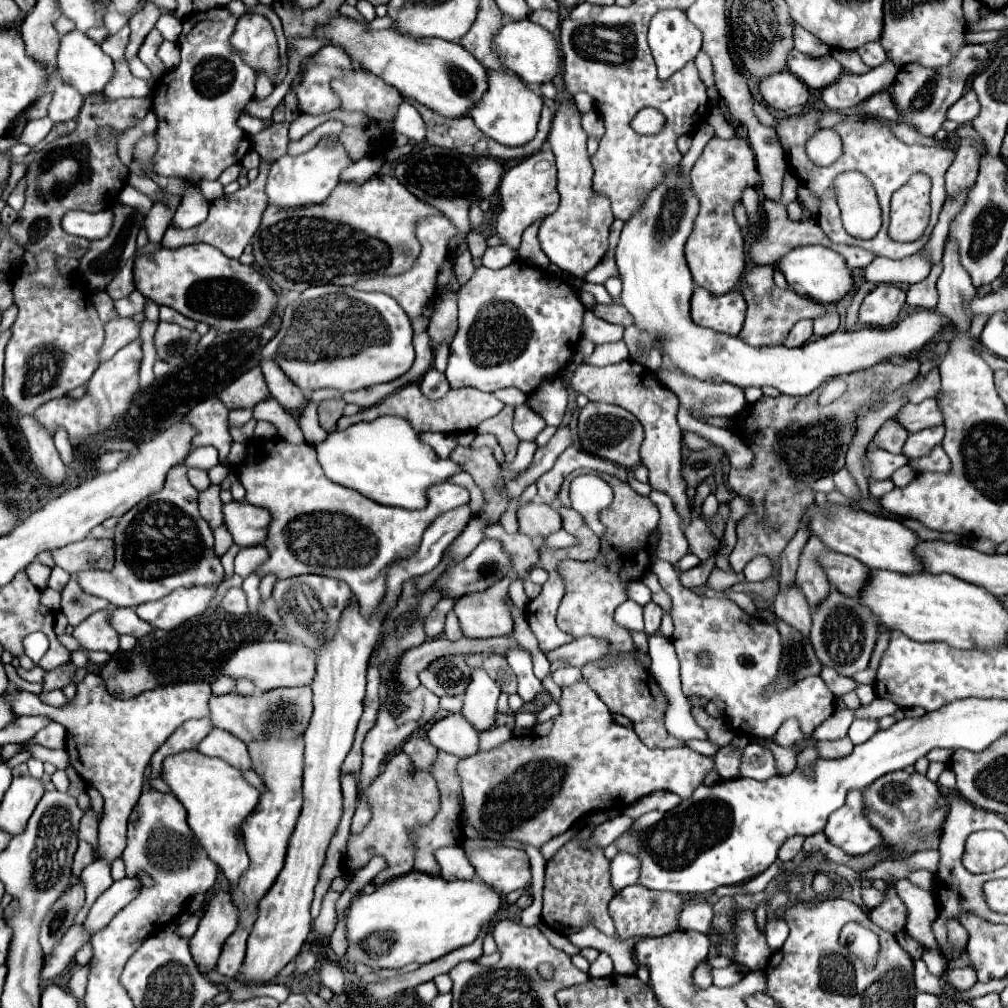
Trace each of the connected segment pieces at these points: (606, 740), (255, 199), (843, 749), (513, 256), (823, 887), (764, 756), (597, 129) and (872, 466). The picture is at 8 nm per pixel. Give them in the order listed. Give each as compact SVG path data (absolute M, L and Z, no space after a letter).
M583 680L561 688L559 708L561 716L553 720L553 728L547 736L513 736L507 740L507 744L501 744L491 752L477 752L475 756L459 762L457 770L461 776L467 820L485 838L509 838L541 848L553 836L569 830L589 812L611 808L623 810L639 800L639 796L647 796L655 790L669 790L681 798L687 798L701 784L707 770L713 770L713 758L701 756L687 746L671 750L647 748L637 738L633 728L625 728L613 722L607 706Z
M261 164L259 168L259 176L249 182L247 188L243 190L237 190L235 194L231 196L221 196L217 200L213 200L209 204L209 216L205 222L193 226L193 228L177 228L173 224L167 226L165 230L165 236L161 240L161 246L165 248L179 248L179 246L185 246L185 244L199 244L199 242L205 242L209 246L215 246L219 248L225 256L229 258L239 258L245 250L245 246L249 244L251 236L255 234L259 222L261 222L261 214L263 210L267 208L267 194L265 194L265 180L267 180L267 166L263 168L265 164Z
M845 736L845 738L841 738L841 740L827 740L827 742L809 742L809 746L813 746L821 758L847 756L847 752L851 752L851 748L853 748L853 744L851 744L851 740L849 740L847 736Z
M501 244L501 246L495 246L495 248L487 248L481 262L483 266L487 268L493 268L493 270L499 270L499 268L505 268L509 266L511 262L515 262L519 258L519 250L507 246L507 244Z
M817 874L813 880L813 888L815 888L815 892L820 896L828 896L829 892L833 890L833 884L831 884L831 880L829 880L829 876L827 874Z
M747 744L743 752L741 776L753 780L769 780L773 776L779 776L773 752L761 744Z
M591 110L589 114L585 114L581 118L581 126L587 132L587 136L593 136L593 138L601 138L603 132L605 132L603 118L599 118L599 112L597 110Z
M873 450L873 452L867 452L867 464L869 464L869 478L875 478L875 480L887 480L891 478L891 474L905 466L907 464L907 456L903 454L889 454L889 452L883 452L883 450Z

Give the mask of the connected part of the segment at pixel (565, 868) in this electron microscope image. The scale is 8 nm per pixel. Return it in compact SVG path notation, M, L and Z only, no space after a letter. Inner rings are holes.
M583 826L579 836L567 842L563 848L559 848L545 868L541 920L563 936L571 936L573 932L581 930L587 922L595 922L595 926L607 936L615 934L613 920L607 912L607 904L615 894L611 892L609 884L609 860L603 856L603 850L587 852L579 848L579 840L585 840L591 832L593 826Z

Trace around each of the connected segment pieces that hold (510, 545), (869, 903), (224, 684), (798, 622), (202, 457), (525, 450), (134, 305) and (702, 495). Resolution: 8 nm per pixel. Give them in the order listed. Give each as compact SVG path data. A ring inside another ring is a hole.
M501 524L487 528L487 538L503 542L503 550L513 560L513 570L523 574L523 578L529 574L533 566L539 566L539 552L531 538L525 538L521 534L507 534Z
M875 888L863 890L863 904L865 904L867 908L879 906L883 900L885 900L885 892L879 892L879 890L875 890Z
M221 676L217 682L213 682L211 690L215 696L219 696L219 694L229 694L233 686L235 686L235 680L227 680L227 676Z
M795 584L787 592L779 592L775 598L775 614L783 618L785 624L793 626L803 634L805 640L809 640L811 632L811 608L805 604L803 596L799 596L799 590Z
M212 446L196 448L185 459L189 467L209 470L219 464L218 452Z
M521 442L519 444L519 450L517 450L517 456L515 456L515 460L509 464L509 462L501 462L501 466L505 468L505 470L511 470L511 472L523 472L525 468L527 468L527 464L531 464L531 460L533 460L533 454L535 454L535 442Z
M131 292L127 298L121 298L121 300L117 300L115 302L115 310L117 310L117 314L119 316L135 316L135 314L139 314L139 312L143 312L145 310L145 304L147 304L147 300L141 296L141 292Z
M701 482L701 484L697 486L697 494L695 494L695 512L697 512L697 514L701 514L701 504L703 504L703 500L705 500L709 494L711 494L711 486L709 486L707 482Z

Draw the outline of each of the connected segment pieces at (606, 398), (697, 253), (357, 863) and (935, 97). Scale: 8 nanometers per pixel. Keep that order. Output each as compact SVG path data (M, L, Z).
M631 360L603 366L603 368L583 362L575 370L571 386L575 392L585 394L593 402L607 402L607 404L615 404L629 410L643 424L645 440L641 444L641 464L649 470L649 484L657 492L665 492L667 496L671 496L681 522L689 524L691 508L685 496L683 480L679 480L681 428L677 426L677 406L679 406L677 396L665 386L661 386L649 368Z
M711 138L691 170L691 184L695 194L699 196L701 210L697 214L695 228L685 244L685 256L693 274L693 282L709 290L711 294L725 294L735 290L743 274L745 242L741 236L741 228L735 222L733 206L741 200L747 188L759 188L761 182L763 178L757 170L755 154L745 138Z
M399 752L389 758L385 768L379 772L375 782L363 792L371 808L371 820L359 834L349 834L347 850L345 850L345 874L353 878L373 856L383 856L387 860L387 868L381 874L381 882L403 876L413 870L413 846L407 830L419 824L429 822L439 810L439 790L435 778L425 772L409 774L411 760L407 754Z
M965 44L947 66L923 68L921 64L905 64L901 68L901 72L897 72L895 82L891 86L893 100L903 116L903 122L911 124L913 128L917 128L925 136L933 136L947 120L945 118L947 110L961 98L969 76L979 72L985 66L987 58L989 58L989 52L985 46Z

